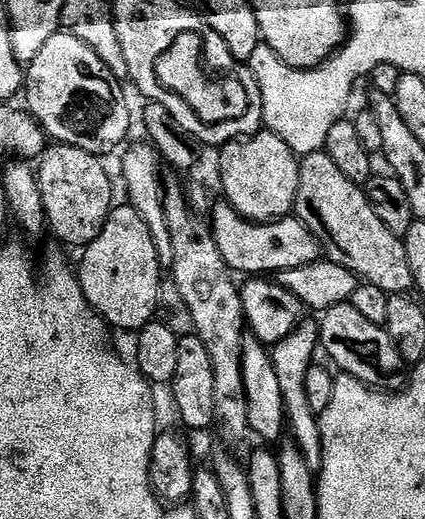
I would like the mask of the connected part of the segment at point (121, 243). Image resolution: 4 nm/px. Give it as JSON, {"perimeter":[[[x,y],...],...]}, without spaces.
{"perimeter":[[[112,206],[101,233],[87,244],[82,255],[83,264],[79,271],[77,267],[77,278],[87,304],[104,323],[138,333],[156,318],[161,256],[149,225],[134,207]]]}

